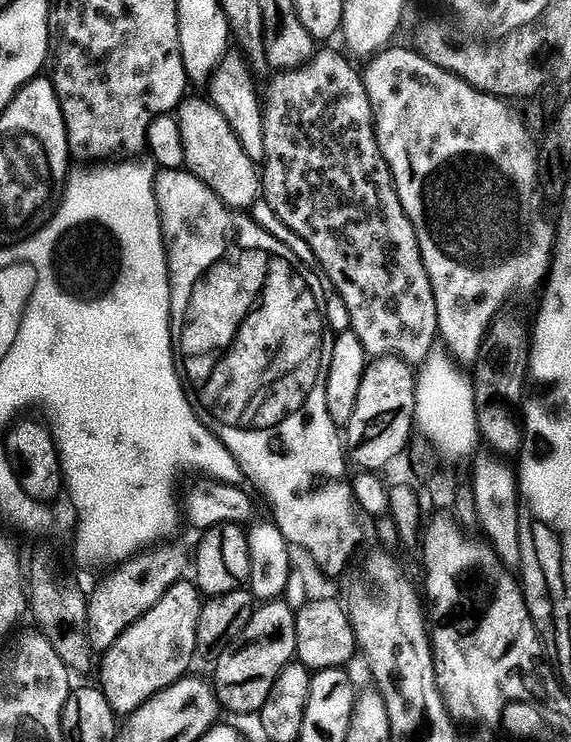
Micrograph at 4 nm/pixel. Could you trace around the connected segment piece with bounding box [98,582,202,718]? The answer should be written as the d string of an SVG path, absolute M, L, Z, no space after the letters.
M177 582L168 589L163 596L148 611L137 624L131 624L120 635L118 642L103 653L100 664L100 681L98 687L104 692L106 701L109 702L117 717L127 718L134 710L138 710L152 696L157 696L162 690L166 690L171 684L176 684L184 679L188 668L192 664L192 655L197 655L196 635L198 634L198 618L202 607L202 593L195 583Z

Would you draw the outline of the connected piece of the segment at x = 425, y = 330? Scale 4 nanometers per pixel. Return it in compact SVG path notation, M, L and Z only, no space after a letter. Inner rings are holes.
M320 50L301 68L295 68L289 72L276 72L273 75L273 80L268 84L268 93L266 91L263 93L264 158L262 161L262 196L263 199L267 200L270 210L274 210L274 214L278 214L278 218L282 218L282 222L286 222L286 226L290 226L290 230L294 230L294 234L298 234L304 239L306 246L310 246L310 250L314 250L317 265L322 269L322 272L324 267L325 273L323 272L323 275L327 277L330 284L330 279L332 279L331 287L339 293L339 296L342 297L349 308L350 318L352 319L351 331L356 333L369 357L388 356L388 348L400 348L400 357L405 352L408 352L408 358L416 356L412 364L420 366L433 352L434 345L440 335L438 306L434 302L434 290L430 286L430 278L420 253L420 243L416 237L416 231L402 206L402 202L398 198L398 190L394 178L390 174L390 166L386 162L386 158L382 158L382 150L378 146L376 119L372 113L370 94L366 94L361 69L359 67L355 68L351 64L353 61L343 51L340 52L324 52L324 50ZM380 324L384 324L384 344L380 344ZM388 332L396 332L396 344L388 344L388 340L392 340L392 336L388 336Z

